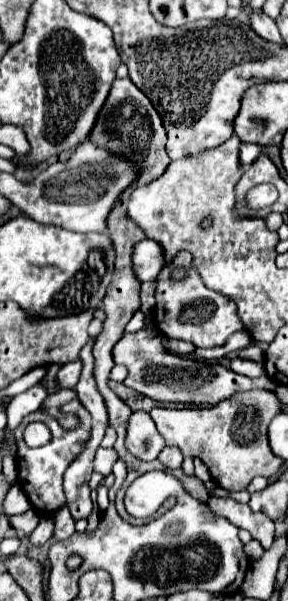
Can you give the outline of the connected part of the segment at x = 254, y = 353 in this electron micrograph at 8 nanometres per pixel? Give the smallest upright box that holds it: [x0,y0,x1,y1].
[239,345,263,363]

